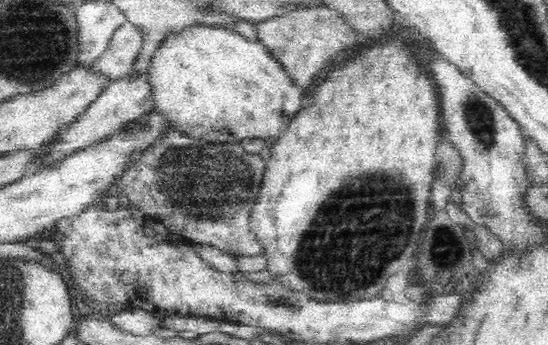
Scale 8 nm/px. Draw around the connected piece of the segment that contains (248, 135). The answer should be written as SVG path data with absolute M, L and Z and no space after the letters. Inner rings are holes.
M192 24L188 28L180 28L180 30L174 30L174 32L166 34L164 40L162 40L162 44L154 51L155 54L149 62L148 71L146 72L148 73L148 87L152 89L152 94L150 94L150 98L152 98L152 110L160 113L168 121L169 128L188 135L190 138L205 140L209 143L239 143L242 139L277 138L285 131L294 114L302 108L303 90L294 87L292 79L286 75L284 68L280 67L280 62L272 58L268 49L264 48L264 45L260 41L249 41L246 37L230 28L225 29L206 24Z

